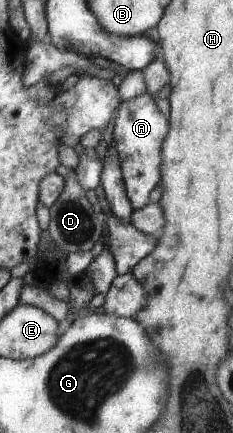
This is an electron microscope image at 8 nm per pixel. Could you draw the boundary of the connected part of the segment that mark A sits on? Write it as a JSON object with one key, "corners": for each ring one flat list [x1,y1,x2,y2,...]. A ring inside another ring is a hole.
{"corners":[[141,94,117,106,115,125,111,131,113,145,119,157,123,187,133,209,147,203,147,195,159,184,161,179,161,145,167,133,168,121,164,108,149,94]]}

